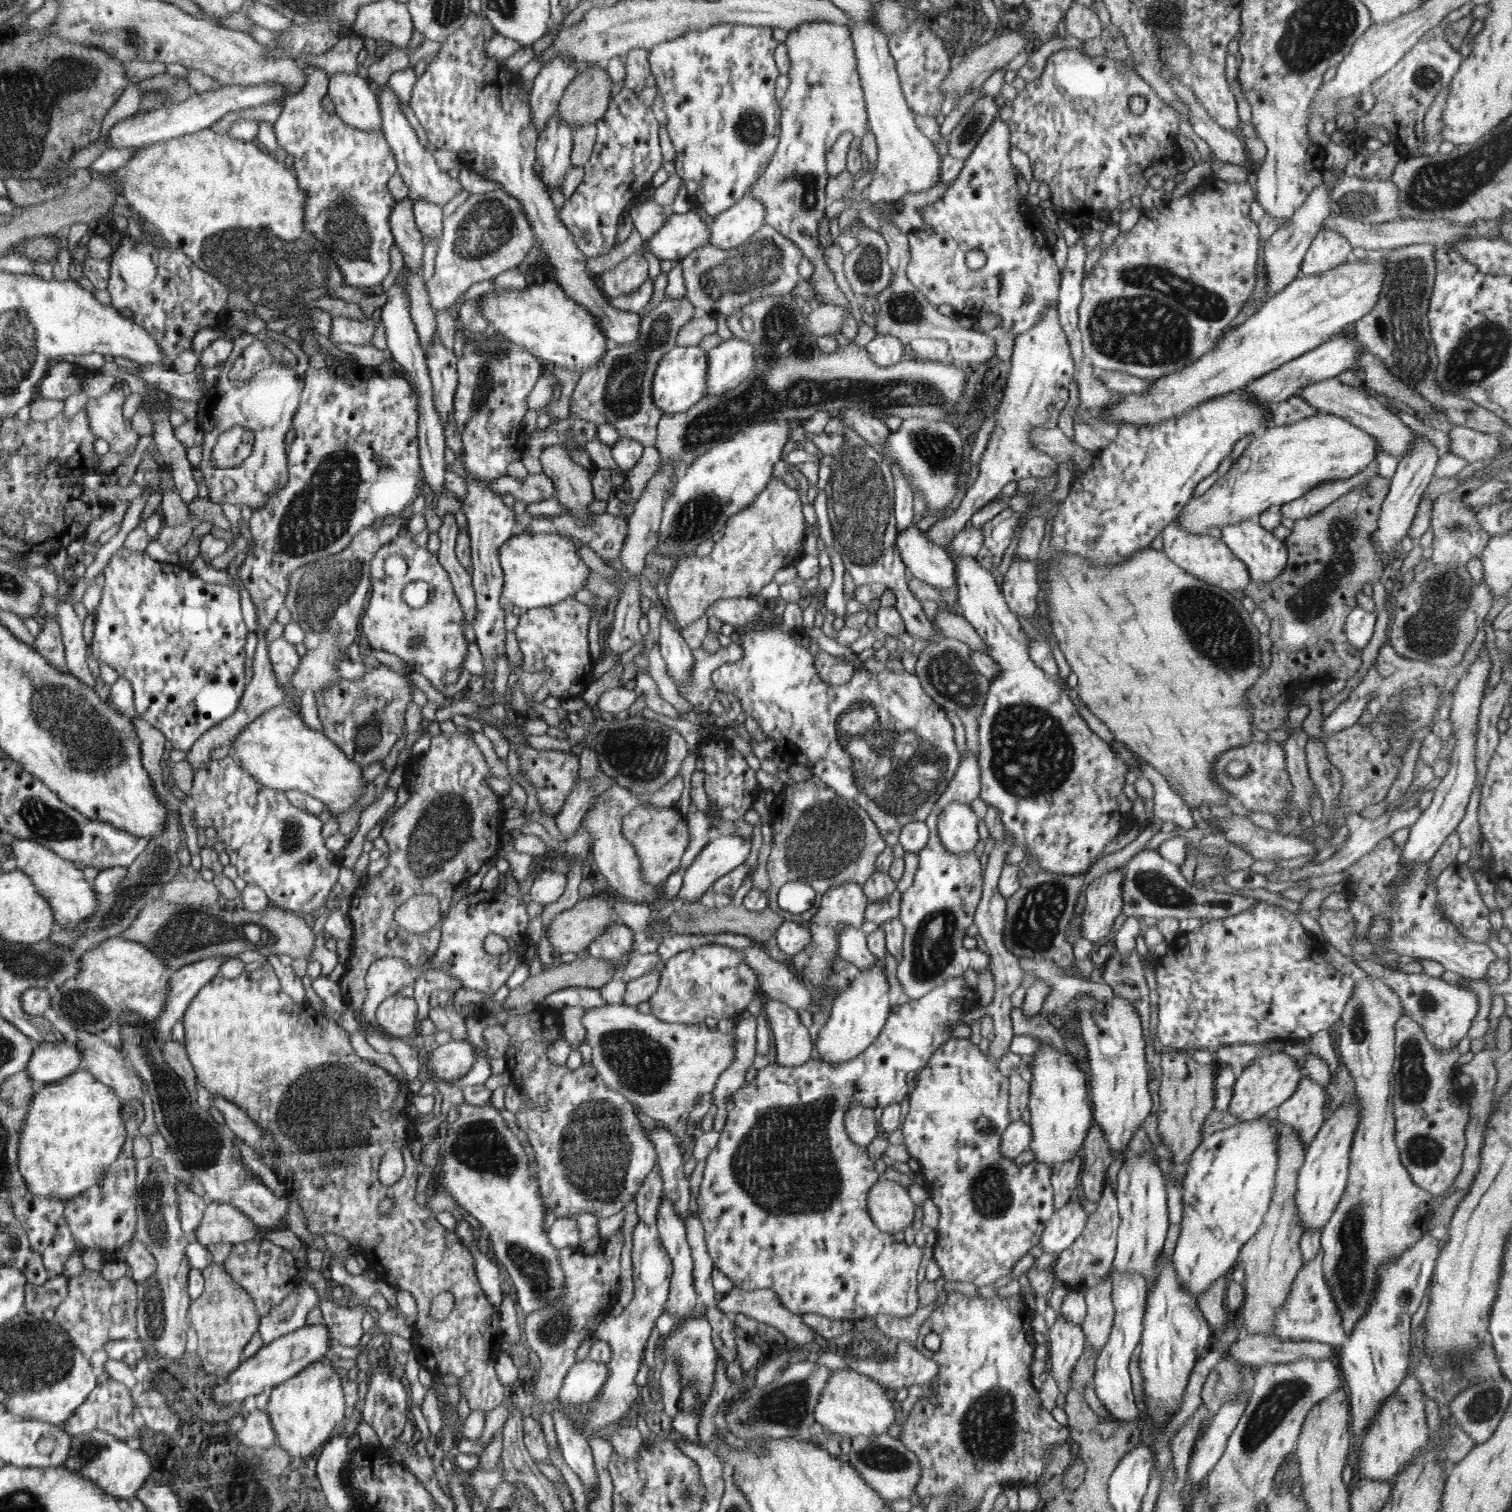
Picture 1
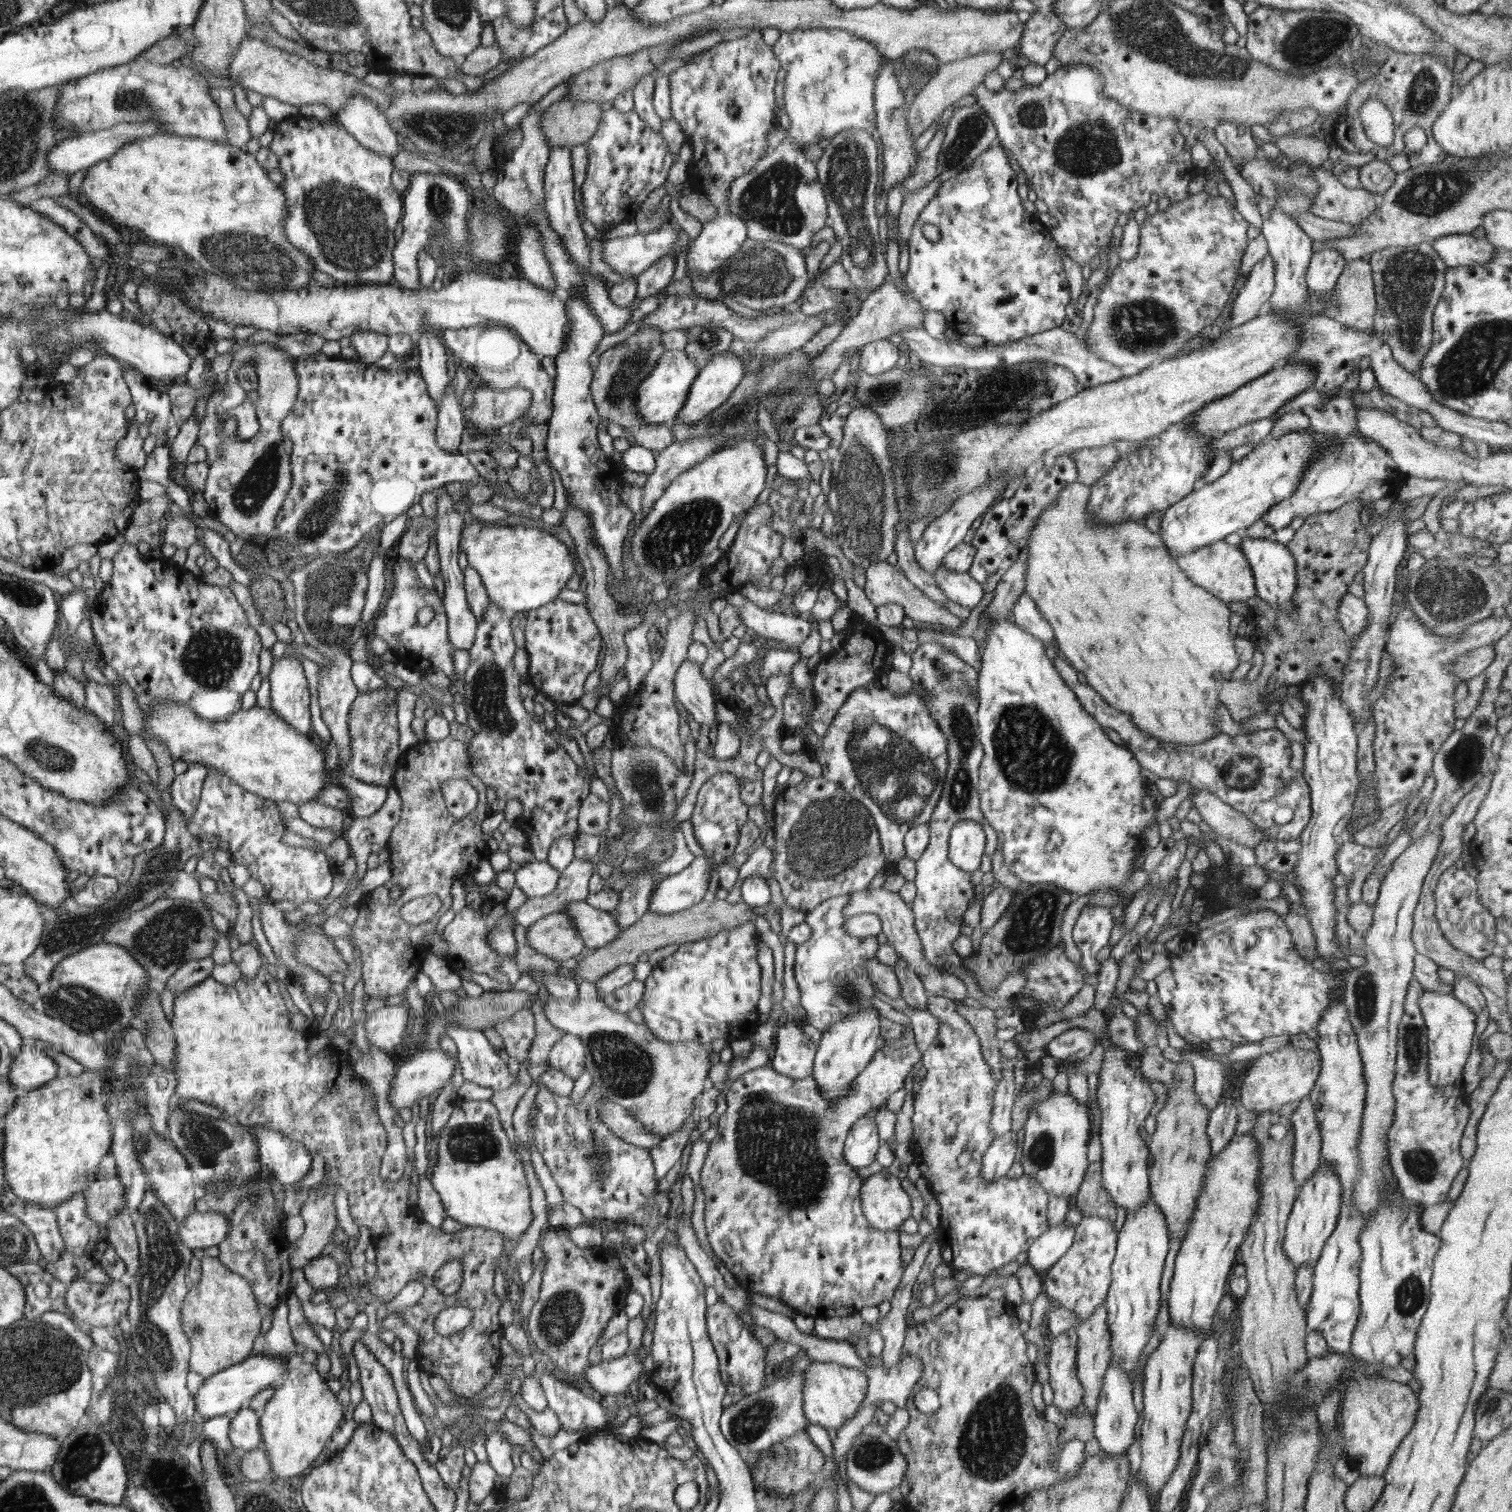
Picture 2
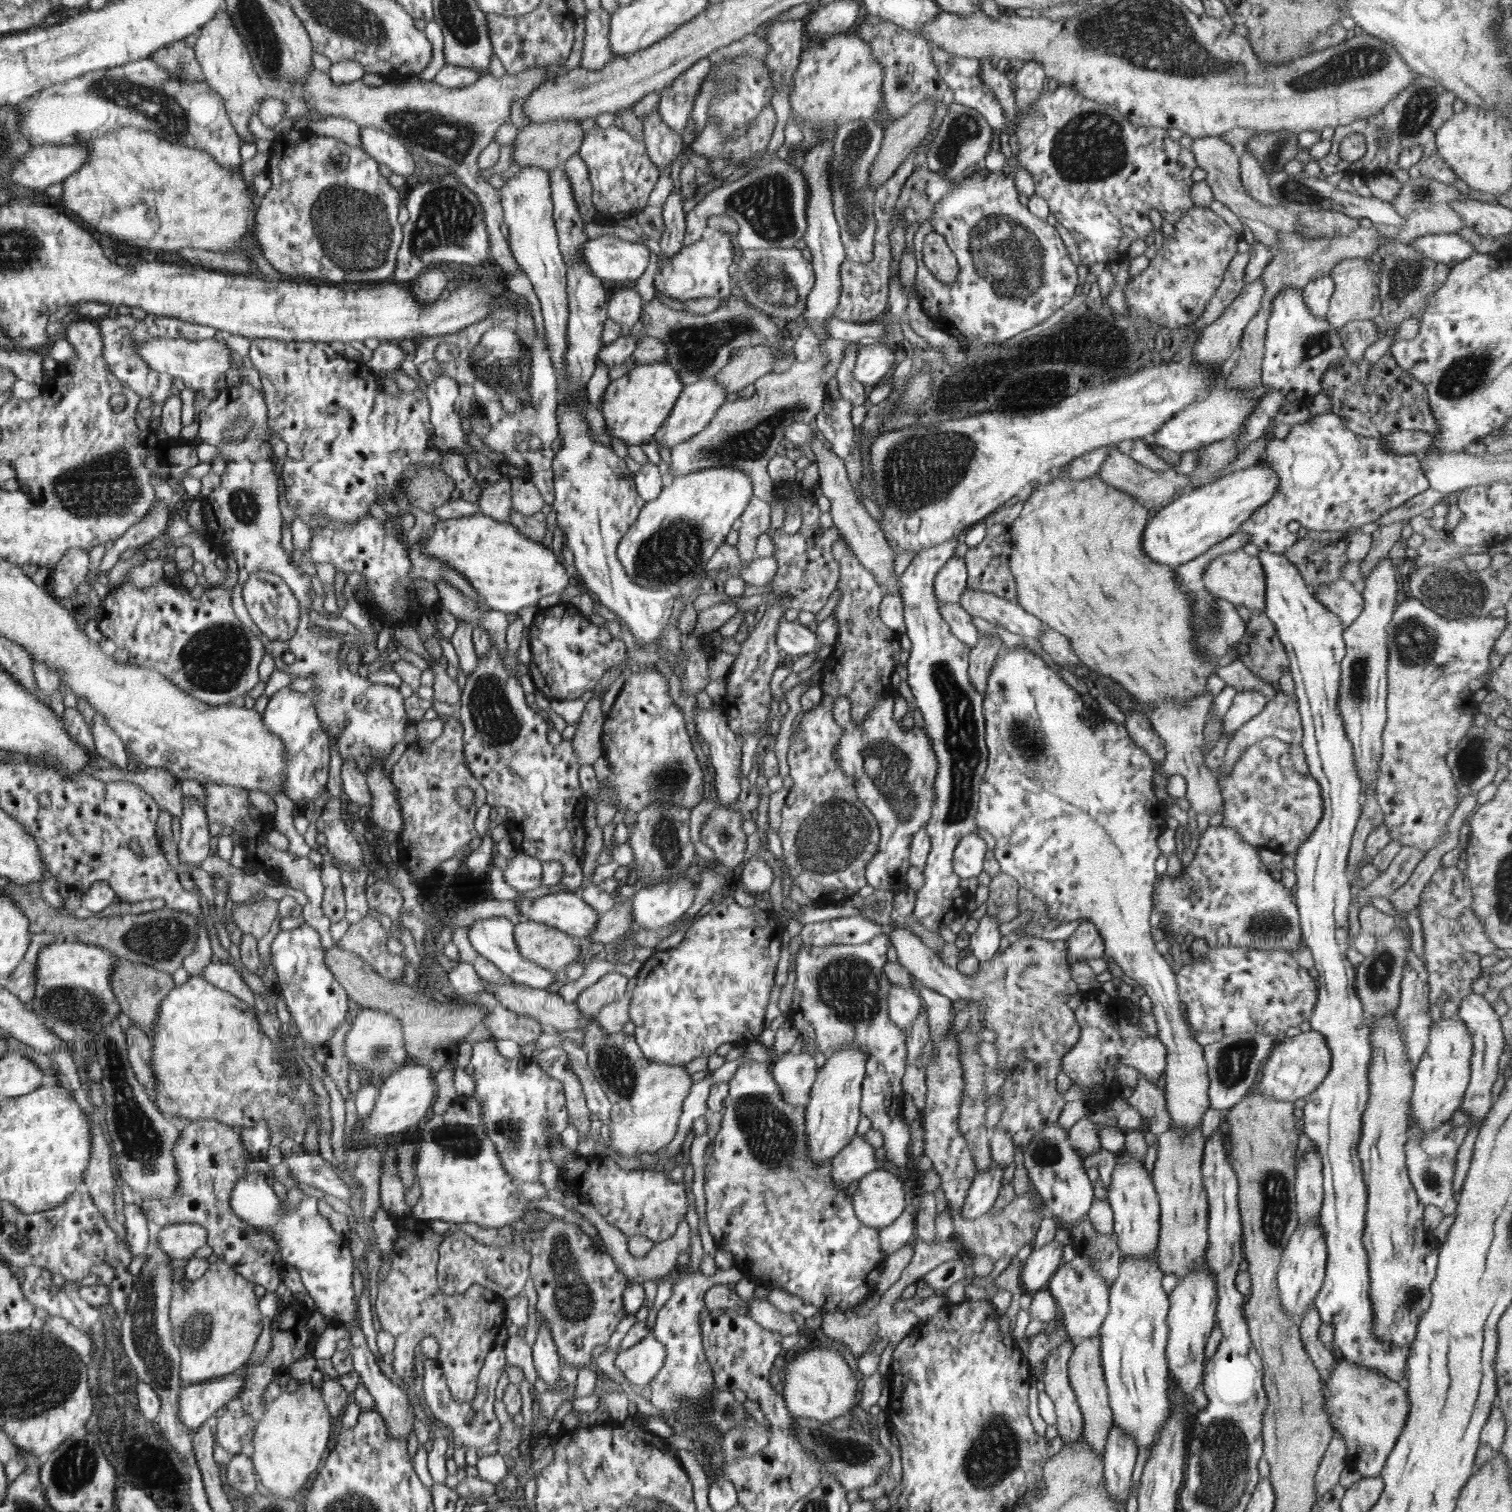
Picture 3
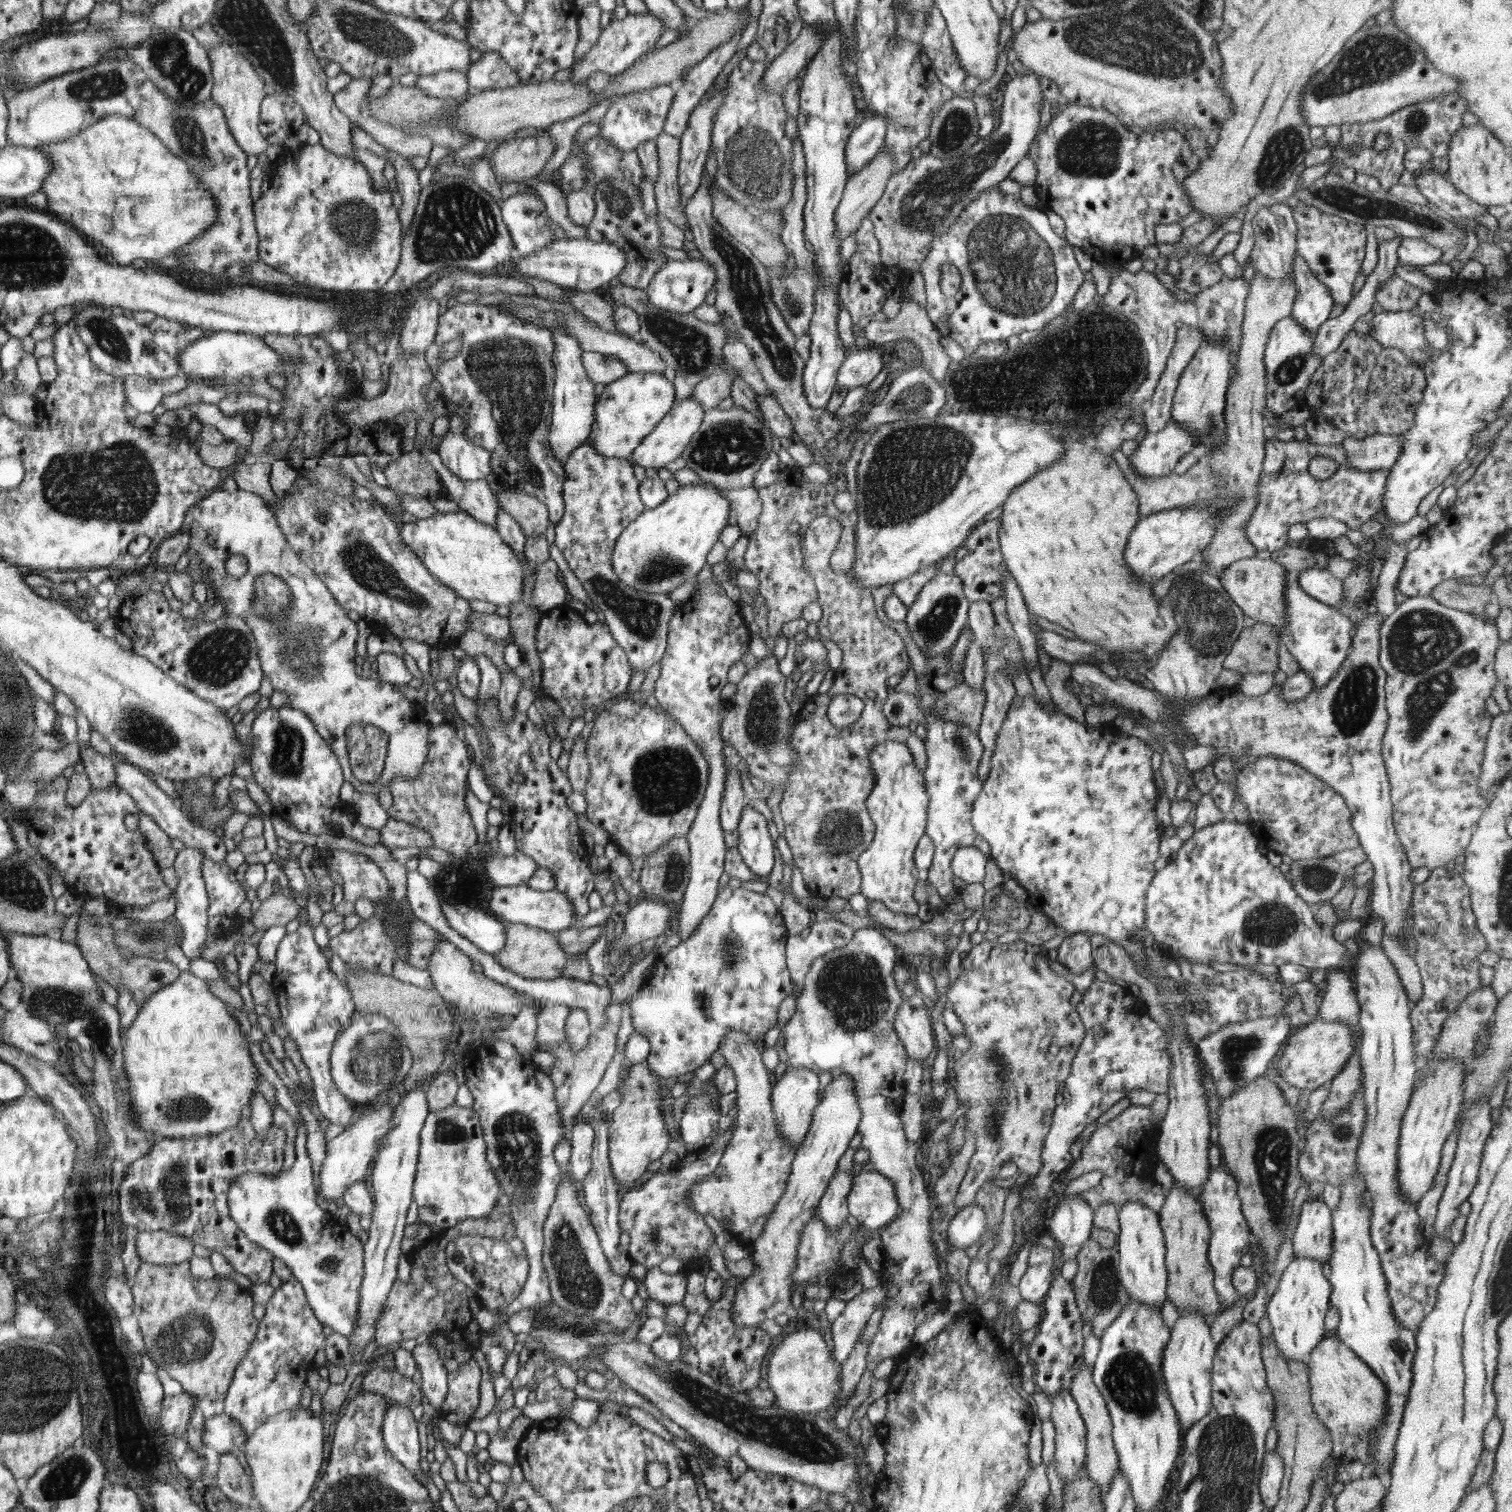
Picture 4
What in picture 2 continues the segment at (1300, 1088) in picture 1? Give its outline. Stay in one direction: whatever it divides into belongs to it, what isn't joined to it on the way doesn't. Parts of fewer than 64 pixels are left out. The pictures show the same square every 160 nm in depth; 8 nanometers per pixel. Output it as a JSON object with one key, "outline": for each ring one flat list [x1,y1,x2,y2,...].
{"outline":[[1308,1096,1301,1099,1292,1112,1291,1125,1295,1135,1292,1166,1298,1190,1312,1176,1321,1160,1321,1134,1316,1111]]}

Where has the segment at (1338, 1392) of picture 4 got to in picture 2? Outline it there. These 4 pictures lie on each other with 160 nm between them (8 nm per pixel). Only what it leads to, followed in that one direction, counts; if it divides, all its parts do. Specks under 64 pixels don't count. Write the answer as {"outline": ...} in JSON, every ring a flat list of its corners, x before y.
{"outline":[[1350,1377,1341,1407,1345,1454,1359,1470,1360,1476,1383,1476,1396,1449,1414,1426,1419,1398,1407,1383,1380,1377]]}

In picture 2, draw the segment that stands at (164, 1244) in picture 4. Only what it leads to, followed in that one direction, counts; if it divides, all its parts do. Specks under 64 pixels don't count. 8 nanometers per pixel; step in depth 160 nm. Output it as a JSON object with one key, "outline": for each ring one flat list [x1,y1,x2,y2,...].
{"outline":[[214,1211,191,1212,182,1223,178,1223,180,1240,192,1250,216,1246,227,1239,231,1222,224,1213]]}

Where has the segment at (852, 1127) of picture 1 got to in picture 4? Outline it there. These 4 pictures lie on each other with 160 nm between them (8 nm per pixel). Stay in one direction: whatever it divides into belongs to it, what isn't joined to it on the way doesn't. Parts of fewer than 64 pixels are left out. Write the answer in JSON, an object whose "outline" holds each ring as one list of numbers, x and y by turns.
{"outline":[[851,1170,835,1172,818,1203,817,1209,821,1219,827,1224,831,1233,837,1233,841,1224,848,1218,847,1196,853,1183,853,1177]]}

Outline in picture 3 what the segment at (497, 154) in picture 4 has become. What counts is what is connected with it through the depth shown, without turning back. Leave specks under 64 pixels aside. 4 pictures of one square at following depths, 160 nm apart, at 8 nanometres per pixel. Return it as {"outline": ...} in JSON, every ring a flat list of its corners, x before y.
{"outline":[[554,120,542,124,525,123,514,140,516,149,514,149,512,168,538,165,551,171,558,166,562,167,568,159,581,150,585,135,579,120]]}

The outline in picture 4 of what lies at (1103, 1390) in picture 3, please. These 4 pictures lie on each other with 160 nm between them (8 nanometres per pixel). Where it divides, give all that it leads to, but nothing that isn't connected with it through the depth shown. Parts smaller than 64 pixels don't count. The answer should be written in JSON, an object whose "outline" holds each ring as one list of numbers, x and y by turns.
{"outline":[[1083,1362,1078,1374,1072,1377,1069,1392,1076,1401,1079,1414,1087,1430,1086,1468,1090,1478,1101,1488,1103,1500,1109,1489,1111,1480,1119,1468,1119,1456,1115,1449,1115,1444,1113,1443,1113,1424,1109,1416,1106,1401,1099,1391,1099,1388,1094,1384,1091,1368,1086,1363]]}

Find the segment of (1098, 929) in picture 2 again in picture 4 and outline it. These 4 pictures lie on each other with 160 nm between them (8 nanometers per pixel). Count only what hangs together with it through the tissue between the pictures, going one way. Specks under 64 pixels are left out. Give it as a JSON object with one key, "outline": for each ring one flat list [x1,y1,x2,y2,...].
{"outline":[[1080,932,1064,938,1058,948,1058,960,1070,969,1071,976,1075,976,1094,965,1093,953,1090,934]]}

